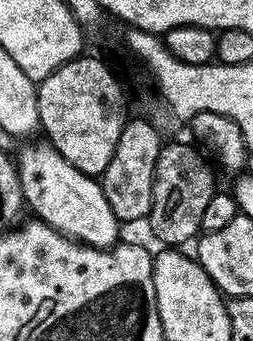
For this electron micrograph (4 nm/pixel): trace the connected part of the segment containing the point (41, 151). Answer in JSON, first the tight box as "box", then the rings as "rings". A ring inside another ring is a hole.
{"box":[16,142,120,248],"rings":[[[49,142],[41,143],[19,147],[18,156],[16,152],[20,190],[24,190],[26,208],[70,240],[93,248],[113,248],[120,240],[120,221],[116,214],[112,214],[112,206],[108,206],[108,198],[104,198],[101,183],[95,177],[76,170],[76,166],[64,159]]]}

